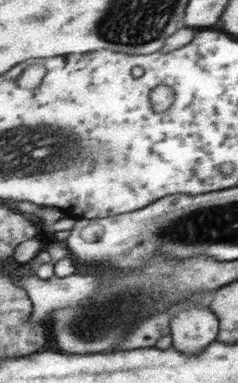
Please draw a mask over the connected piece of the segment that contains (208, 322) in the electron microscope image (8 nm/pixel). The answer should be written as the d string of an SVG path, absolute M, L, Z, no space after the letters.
M206 306L187 308L173 322L174 346L188 354L204 352L221 330L220 317Z

